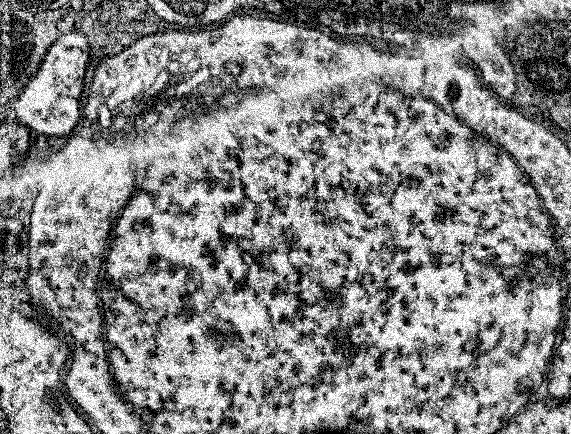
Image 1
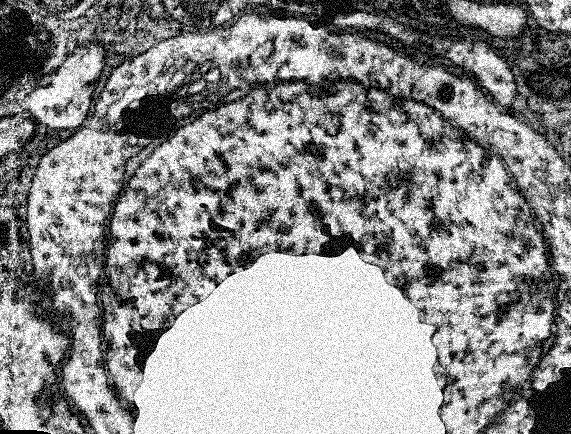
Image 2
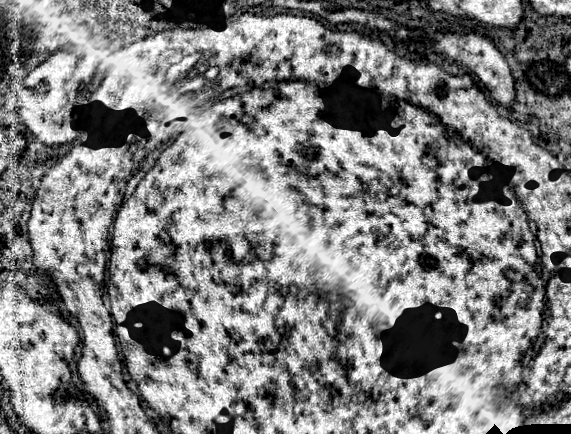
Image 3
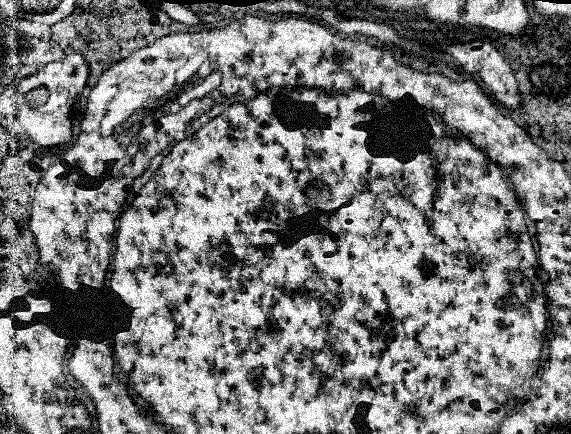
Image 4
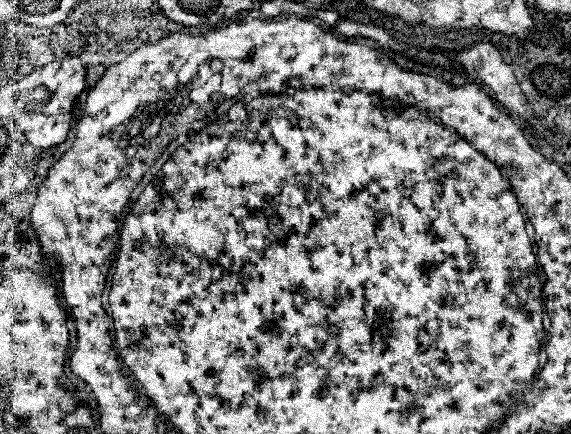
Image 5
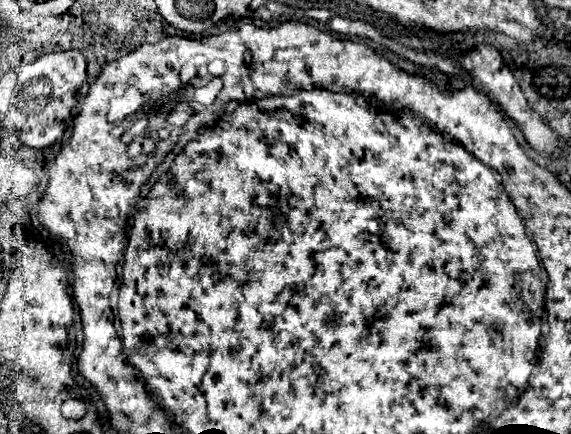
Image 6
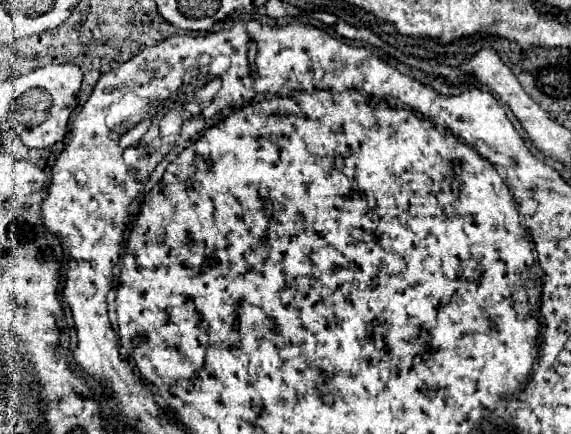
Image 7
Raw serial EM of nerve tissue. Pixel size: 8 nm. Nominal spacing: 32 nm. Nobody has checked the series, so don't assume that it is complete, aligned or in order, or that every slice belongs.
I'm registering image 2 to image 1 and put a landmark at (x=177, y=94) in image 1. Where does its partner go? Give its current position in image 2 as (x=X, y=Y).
(x=186, y=93)

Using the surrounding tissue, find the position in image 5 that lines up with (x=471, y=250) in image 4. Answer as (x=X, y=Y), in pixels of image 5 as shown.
(x=471, y=250)

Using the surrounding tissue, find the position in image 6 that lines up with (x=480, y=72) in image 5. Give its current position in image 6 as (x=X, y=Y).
(x=479, y=72)

